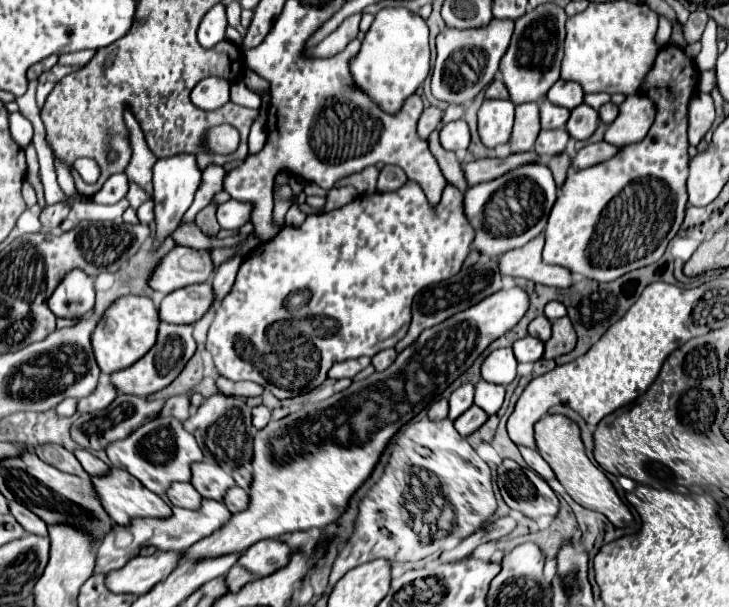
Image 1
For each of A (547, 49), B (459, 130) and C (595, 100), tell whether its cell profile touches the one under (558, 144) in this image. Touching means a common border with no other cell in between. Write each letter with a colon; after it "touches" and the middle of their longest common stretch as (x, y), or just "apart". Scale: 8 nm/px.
A: apart
B: apart
C: apart

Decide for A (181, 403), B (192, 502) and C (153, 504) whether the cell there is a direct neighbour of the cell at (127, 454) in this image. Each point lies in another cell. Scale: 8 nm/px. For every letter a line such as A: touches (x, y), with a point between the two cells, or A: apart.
A: touches (172, 416)
B: touches (176, 481)
C: touches (137, 479)

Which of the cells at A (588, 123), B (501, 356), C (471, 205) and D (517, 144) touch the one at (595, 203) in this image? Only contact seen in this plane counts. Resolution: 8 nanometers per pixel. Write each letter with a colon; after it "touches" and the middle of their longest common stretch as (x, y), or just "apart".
A: apart
B: apart
C: touches (549, 213)
D: apart

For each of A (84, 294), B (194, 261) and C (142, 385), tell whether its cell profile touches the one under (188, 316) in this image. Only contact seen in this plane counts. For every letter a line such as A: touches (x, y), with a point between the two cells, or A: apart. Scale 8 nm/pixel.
A: apart
B: touches (187, 285)
C: touches (177, 323)

